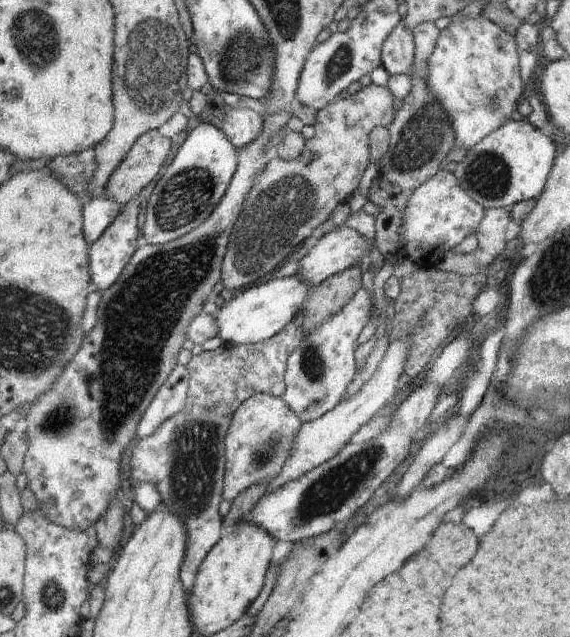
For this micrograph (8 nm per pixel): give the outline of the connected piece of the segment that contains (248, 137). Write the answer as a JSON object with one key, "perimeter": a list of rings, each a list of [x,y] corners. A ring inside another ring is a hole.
{"perimeter":[[[226,106],[222,121],[224,121],[222,131],[230,143],[238,149],[254,141],[263,124],[262,118],[255,110],[233,106]]]}

